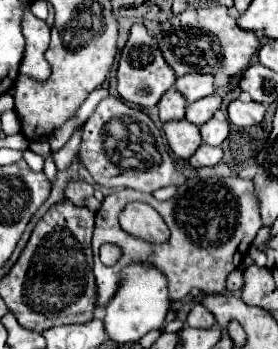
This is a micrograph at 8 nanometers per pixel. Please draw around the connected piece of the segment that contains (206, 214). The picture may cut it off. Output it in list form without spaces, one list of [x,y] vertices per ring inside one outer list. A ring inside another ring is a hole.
[[[240,176],[228,178],[188,178],[190,186],[184,184],[178,188],[176,198],[158,202],[152,194],[118,190],[104,198],[102,208],[96,212],[96,228],[92,238],[94,250],[94,274],[98,282],[98,306],[106,306],[114,292],[118,290],[120,270],[132,262],[150,262],[158,266],[168,278],[168,290],[172,300],[184,298],[192,288],[202,290],[204,294],[214,294],[226,290],[226,276],[238,268],[242,258],[248,252],[250,242],[256,232],[262,228],[262,218],[258,214],[258,198],[254,194],[254,182]],[[128,202],[146,202],[158,212],[174,212],[174,230],[170,240],[164,244],[152,244],[142,238],[136,238],[124,232],[118,224],[118,214]],[[102,244],[114,244],[122,250],[120,260],[114,266],[104,266],[98,258]]]

